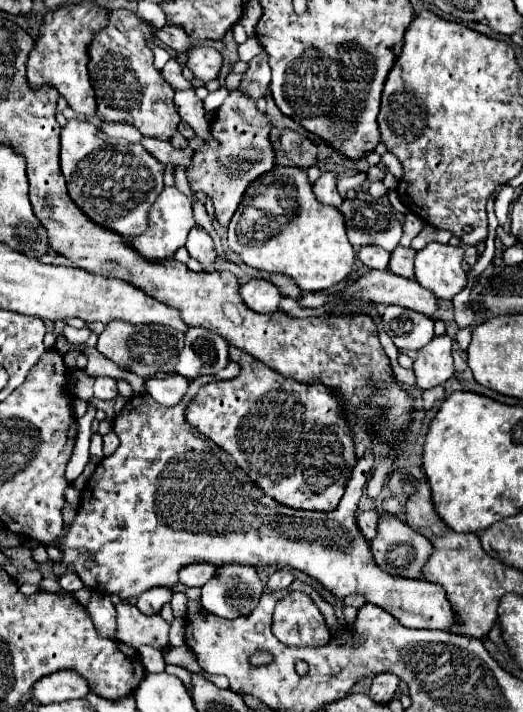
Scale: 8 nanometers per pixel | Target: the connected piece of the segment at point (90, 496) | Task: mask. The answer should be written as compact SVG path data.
M188 393L178 405L164 407L148 395L134 395L112 419L112 431L118 435L120 447L98 463L98 471L92 473L86 489L80 493L82 511L78 507L68 531L56 541L56 547L62 551L62 571L54 571L58 579L66 571L74 571L84 587L130 599L152 587L172 587L178 581L178 571L196 561L212 565L222 565L224 561L240 561L256 567L282 565L318 579L338 599L344 599L350 593L366 595L370 603L394 615L404 627L450 631L452 609L448 609L444 589L440 589L440 585L430 585L424 579L404 579L380 571L372 561L368 541L364 541L362 533L356 529L358 499L362 497L364 483L374 465L372 449L366 449L364 457L356 461L348 479L350 487L346 487L336 511L316 513L288 509L264 495L262 489L256 489L250 477L238 469L236 461L232 461L224 449L206 439L202 441L196 435L196 429L184 421L184 409L190 397L192 395Z

